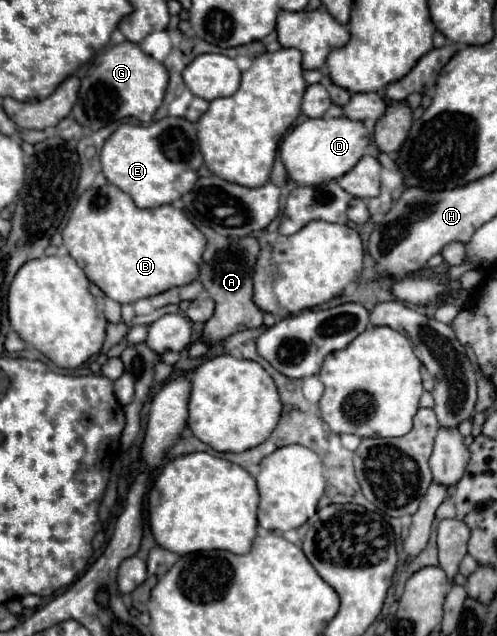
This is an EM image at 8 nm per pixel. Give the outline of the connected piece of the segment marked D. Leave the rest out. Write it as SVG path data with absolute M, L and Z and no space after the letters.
M320 117L306 119L296 125L280 145L280 157L292 181L300 183L324 183L324 179L338 179L344 171L350 171L370 145L368 129L362 121L352 121L348 117Z

